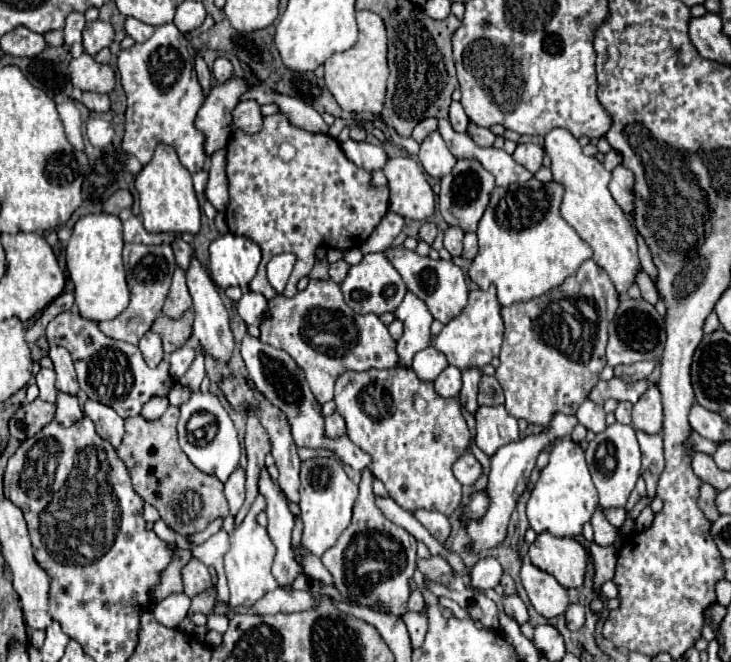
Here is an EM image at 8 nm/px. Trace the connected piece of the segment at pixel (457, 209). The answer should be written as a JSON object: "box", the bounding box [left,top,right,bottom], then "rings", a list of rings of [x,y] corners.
{"box":[440,159,496,231],"rings":[[[460,159],[454,169],[442,177],[440,183],[440,213],[448,225],[460,225],[464,231],[476,231],[476,225],[488,205],[490,193],[496,187],[494,175],[490,175],[476,159]]]}

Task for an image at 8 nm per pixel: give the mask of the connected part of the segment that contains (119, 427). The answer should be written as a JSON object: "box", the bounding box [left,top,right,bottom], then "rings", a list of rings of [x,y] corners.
{"box":[84,399,124,447],"rings":[[[88,399],[84,405],[84,415],[92,419],[96,431],[102,439],[106,439],[112,447],[118,447],[124,437],[124,419],[108,405]]]}

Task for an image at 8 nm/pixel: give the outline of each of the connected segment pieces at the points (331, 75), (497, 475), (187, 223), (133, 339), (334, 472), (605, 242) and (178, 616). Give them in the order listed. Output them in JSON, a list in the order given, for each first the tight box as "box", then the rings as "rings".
[{"box":[324,11,388,115],"rings":[[[356,11],[358,21],[358,41],[352,49],[334,53],[324,63],[324,81],[338,105],[346,113],[374,113],[378,115],[384,105],[388,63],[386,63],[386,27],[384,21],[372,11]]]},{"box":[466,413,578,551],"rings":[[[554,413],[552,421],[548,427],[544,427],[540,433],[532,433],[526,435],[518,441],[512,441],[504,447],[500,447],[496,451],[496,455],[492,457],[492,469],[490,469],[490,477],[488,477],[488,495],[490,495],[490,509],[488,513],[474,523],[468,523],[466,533],[470,537],[470,543],[474,547],[474,551],[484,551],[490,547],[496,547],[504,541],[506,537],[506,527],[508,527],[508,519],[510,513],[514,511],[516,499],[520,497],[520,493],[526,489],[526,483],[530,479],[532,469],[536,467],[536,457],[540,451],[544,451],[548,445],[552,445],[556,439],[562,439],[566,435],[570,435],[570,431],[578,425],[576,415],[566,415],[566,413]]]},{"box":[136,143,200,235],"rings":[[[164,143],[156,145],[152,161],[144,165],[144,169],[136,175],[136,191],[140,195],[140,213],[146,231],[150,233],[188,231],[194,235],[200,231],[200,207],[192,187],[192,175],[190,171],[186,171],[186,167],[182,167],[176,151],[170,145]]]},{"box":[100,243,176,343],"rings":[[[132,243],[126,245],[124,249],[124,267],[128,273],[128,289],[130,289],[130,305],[112,321],[102,321],[100,329],[104,335],[110,335],[112,339],[128,341],[128,343],[138,343],[140,337],[150,329],[154,319],[160,315],[162,303],[168,295],[168,287],[172,281],[172,273],[176,267],[174,253],[170,245],[142,245],[142,243]]]},{"box":[300,457,358,555],"rings":[[[316,457],[302,461],[300,471],[300,517],[304,523],[302,545],[314,555],[324,555],[350,525],[352,505],[358,497],[358,485],[344,473],[336,457]]]},{"box":[544,129,640,293],"rings":[[[552,129],[544,137],[544,151],[552,159],[554,181],[564,187],[564,201],[560,205],[562,217],[586,243],[590,243],[594,261],[610,275],[618,293],[624,293],[634,283],[634,273],[640,269],[640,259],[636,253],[638,247],[634,227],[608,191],[612,175],[596,157],[586,157],[578,139],[574,139],[566,129]]]},{"box":[154,593,190,627],"rings":[[[172,593],[156,605],[154,617],[164,627],[176,627],[186,617],[188,605],[190,605],[190,597],[186,593]]]}]

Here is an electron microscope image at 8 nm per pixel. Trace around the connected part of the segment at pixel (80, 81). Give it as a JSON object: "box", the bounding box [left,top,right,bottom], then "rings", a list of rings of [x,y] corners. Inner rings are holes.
{"box":[70,53,116,93],"rings":[[[82,53],[78,59],[70,61],[70,79],[72,85],[80,91],[110,93],[114,89],[116,77],[108,65],[100,65],[94,57]]]}

